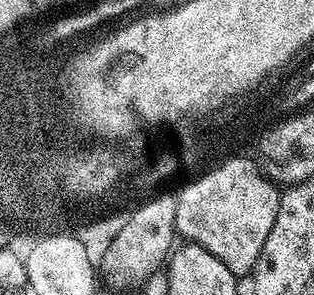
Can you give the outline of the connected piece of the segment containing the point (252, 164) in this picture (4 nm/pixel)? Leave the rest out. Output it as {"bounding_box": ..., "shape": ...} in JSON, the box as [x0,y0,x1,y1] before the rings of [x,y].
{"bounding_box":[176,156,280,279],"shape":[[[227,156],[219,168],[207,171],[207,174],[196,183],[183,184],[179,189],[181,190],[177,190],[176,193],[177,236],[216,255],[216,259],[220,259],[220,263],[224,263],[224,267],[228,267],[228,271],[232,271],[235,277],[242,279],[245,278],[245,273],[246,276],[253,274],[256,259],[260,259],[260,247],[264,247],[264,239],[268,239],[268,231],[272,231],[276,223],[280,196],[279,186],[266,177],[259,162],[253,156],[251,158]]]}

